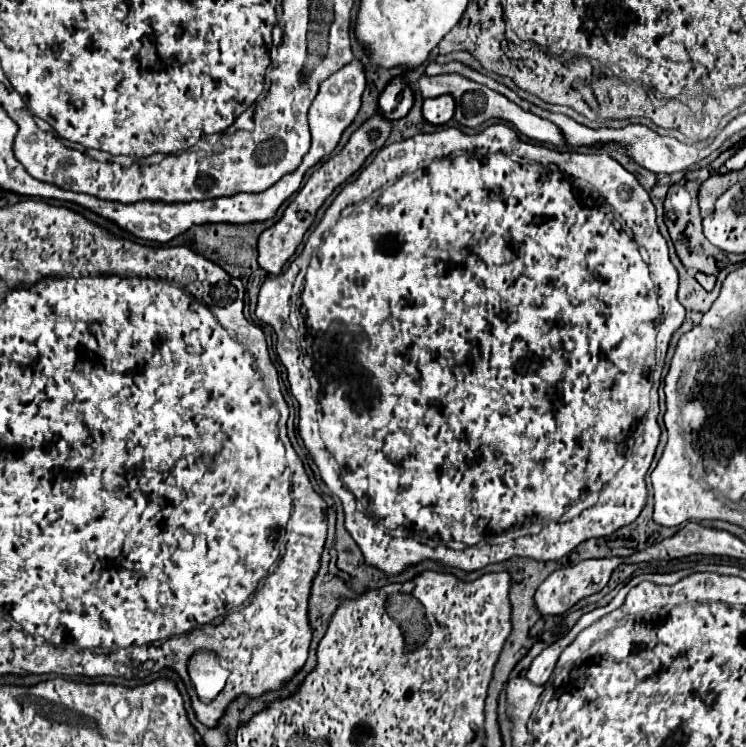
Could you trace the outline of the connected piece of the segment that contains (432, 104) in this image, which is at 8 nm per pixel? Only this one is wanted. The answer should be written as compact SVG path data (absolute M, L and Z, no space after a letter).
M442 95L436 99L424 99L422 115L432 125L444 125L454 115L454 99L450 95Z

